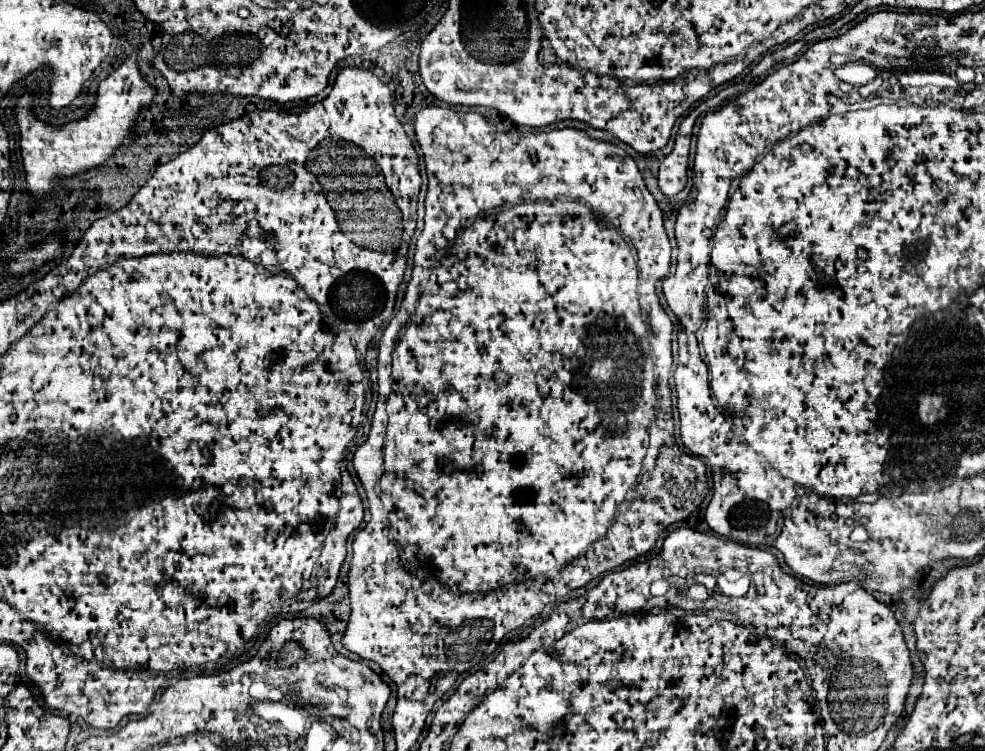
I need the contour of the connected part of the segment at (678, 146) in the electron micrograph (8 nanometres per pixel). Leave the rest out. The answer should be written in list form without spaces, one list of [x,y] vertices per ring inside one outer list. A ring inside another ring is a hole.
[[[704,101],[702,105],[698,105],[680,125],[678,129],[678,137],[674,143],[674,149],[670,155],[666,155],[666,159],[660,165],[660,173],[658,173],[658,185],[660,191],[666,197],[672,197],[676,193],[680,193],[686,185],[688,179],[688,153],[690,153],[690,139],[692,139],[692,127],[694,121],[700,117],[700,113],[704,113],[710,107],[708,101]]]

